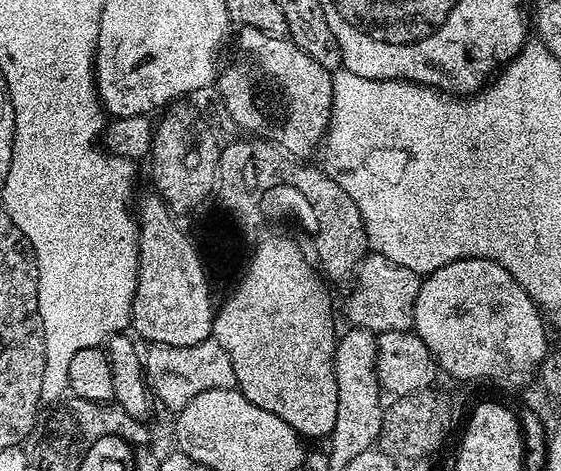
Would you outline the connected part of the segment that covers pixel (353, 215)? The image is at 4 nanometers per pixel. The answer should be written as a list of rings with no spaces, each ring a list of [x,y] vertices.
[[[314,164],[291,165],[291,181],[295,187],[305,195],[313,205],[313,210],[319,224],[319,229],[314,234],[313,250],[320,254],[324,263],[324,271],[340,283],[346,282],[359,268],[359,262],[369,252],[367,232],[363,226],[363,216],[353,203],[347,192],[332,179],[331,174],[322,168],[314,169]]]

